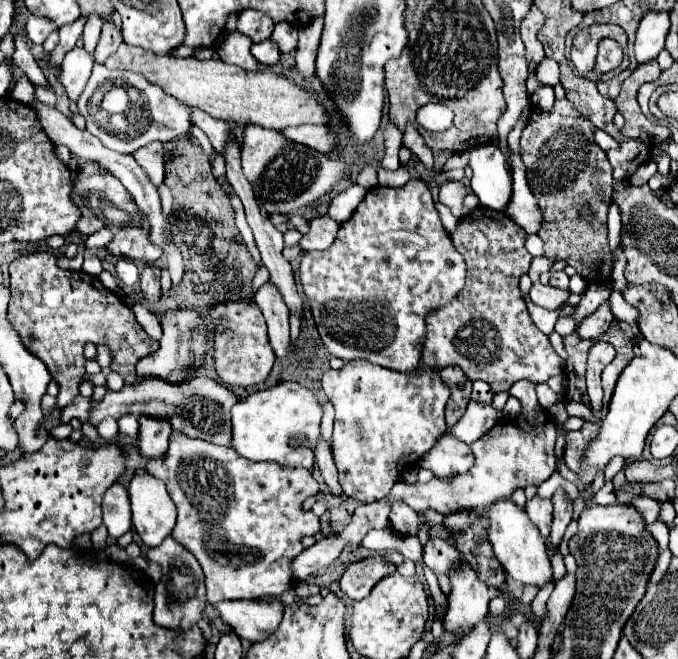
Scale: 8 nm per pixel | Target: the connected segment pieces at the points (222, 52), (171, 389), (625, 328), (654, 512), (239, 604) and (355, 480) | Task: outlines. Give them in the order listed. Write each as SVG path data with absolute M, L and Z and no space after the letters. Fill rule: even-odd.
M231 31L231 33L223 33L221 35L223 43L219 43L217 47L217 55L221 61L231 63L231 65L239 65L241 69L247 71L257 71L259 63L253 59L251 55L251 39L247 39L247 35L239 33L239 31Z
M193 377L185 383L167 383L161 379L143 379L135 385L125 385L121 391L107 391L103 401L91 409L87 397L77 397L69 407L61 409L61 423L69 423L73 417L79 421L91 421L97 425L103 417L115 417L121 415L147 415L157 419L169 419L171 427L175 431L183 431L189 437L205 439L215 445L231 447L231 407L237 403L237 395L227 389L225 385L209 379L209 377Z
M615 319L611 323L611 327L599 337L607 343L611 343L617 351L615 359L607 365L607 369L603 371L603 389L605 389L605 399L603 399L603 411L607 411L609 407L609 401L611 401L611 395L613 395L613 389L615 389L615 383L621 375L621 371L627 367L627 363L631 361L633 357L633 345L635 345L635 337L641 337L641 331L637 325L631 325L631 323L623 323L619 319Z
M638 497L631 502L631 505L643 515L643 519L647 519L647 523L659 521L659 509L661 509L659 501L649 497Z
M239 599L221 601L215 605L215 609L241 639L259 643L279 627L285 603L281 599Z
M353 359L339 371L325 371L321 377L321 387L335 409L333 457L339 471L339 483L343 487L343 493L359 503L373 503L383 495L389 495L395 481L401 479L401 473L409 465L415 465L447 431L443 411L451 391L441 381L437 369L419 367L419 371L399 373L373 365L365 359Z

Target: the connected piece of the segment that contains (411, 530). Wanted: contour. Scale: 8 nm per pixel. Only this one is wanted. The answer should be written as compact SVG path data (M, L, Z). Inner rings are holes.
M391 501L391 513L389 513L389 523L393 529L403 529L403 535L417 535L419 527L419 515L407 507L403 501Z

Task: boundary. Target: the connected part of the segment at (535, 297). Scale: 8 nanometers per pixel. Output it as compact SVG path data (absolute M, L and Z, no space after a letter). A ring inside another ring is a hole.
M533 283L531 287L531 301L539 307L545 307L545 309L559 309L561 305L567 303L569 299L569 291L565 289L557 289L557 287L551 287L551 285L543 285L543 283Z

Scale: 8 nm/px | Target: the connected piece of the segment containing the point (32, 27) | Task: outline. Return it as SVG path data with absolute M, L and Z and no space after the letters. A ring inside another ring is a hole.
M29 15L29 19L27 19L27 37L33 43L43 43L49 37L49 33L53 33L53 31L57 31L57 27L49 19L41 19L41 15Z

